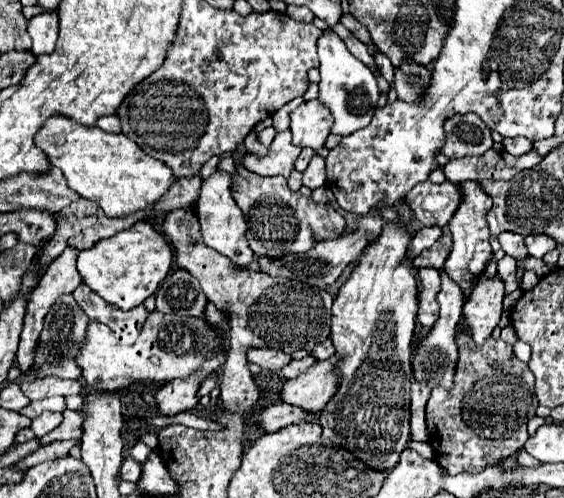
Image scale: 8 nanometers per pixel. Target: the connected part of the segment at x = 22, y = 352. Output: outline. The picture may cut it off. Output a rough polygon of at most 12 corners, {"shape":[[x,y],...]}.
{"shape":[[78,248],[50,264],[32,292],[16,364],[34,364],[42,320],[60,296],[82,282],[76,270]]}

